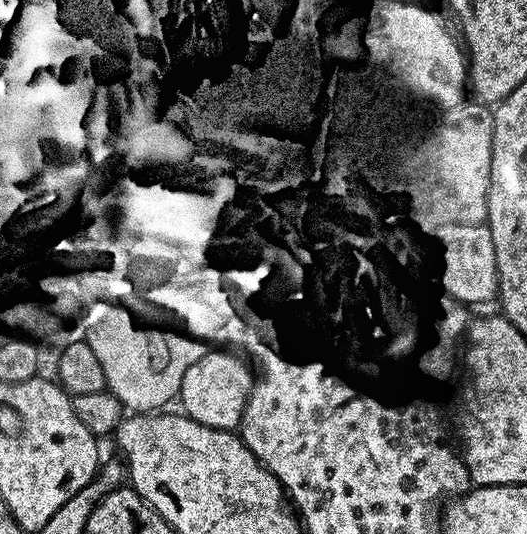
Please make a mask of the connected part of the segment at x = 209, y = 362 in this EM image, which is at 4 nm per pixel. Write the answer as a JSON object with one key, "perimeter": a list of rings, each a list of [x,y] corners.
{"perimeter":[[[209,351],[202,359],[198,359],[198,363],[190,367],[190,371],[186,371],[178,401],[184,404],[183,412],[199,425],[232,431],[241,424],[245,408],[252,400],[253,392],[254,377],[252,381],[252,373],[242,358],[235,357],[232,353]]]}

